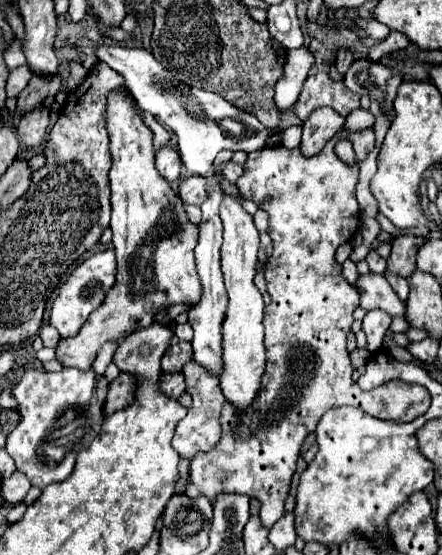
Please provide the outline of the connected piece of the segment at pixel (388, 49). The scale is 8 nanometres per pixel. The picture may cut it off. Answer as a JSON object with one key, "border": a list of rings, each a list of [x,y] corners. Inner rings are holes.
{"border":[[[391,31],[384,41],[376,43],[376,45],[370,49],[370,57],[372,57],[372,61],[380,61],[384,55],[388,55],[388,53],[392,53],[392,51],[406,49],[408,45],[410,45],[410,41],[406,39],[404,33]]]}

